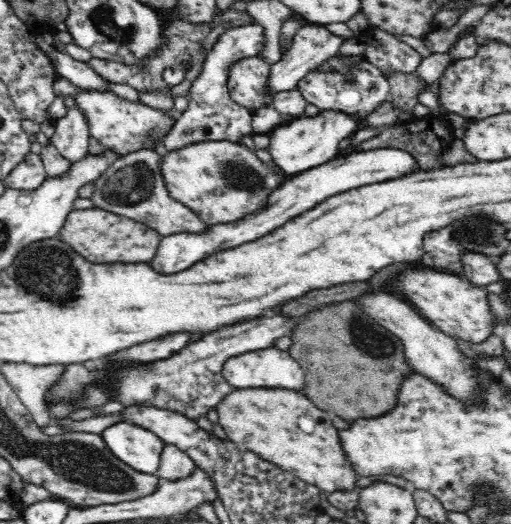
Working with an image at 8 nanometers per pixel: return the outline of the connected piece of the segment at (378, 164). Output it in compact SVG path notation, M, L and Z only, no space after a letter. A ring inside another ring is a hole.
M392 147L355 151L345 157L334 158L318 167L289 177L276 191L272 192L272 195L269 195L266 207L256 210L250 215L245 215L242 219L232 223L207 226L200 233L176 233L162 236L162 243L158 245L158 253L150 263L160 273L178 273L208 255L238 247L272 233L274 229L278 229L305 211L310 211L330 196L357 187L398 179L420 170L422 169L419 169L419 164L416 163L415 157L411 153Z

